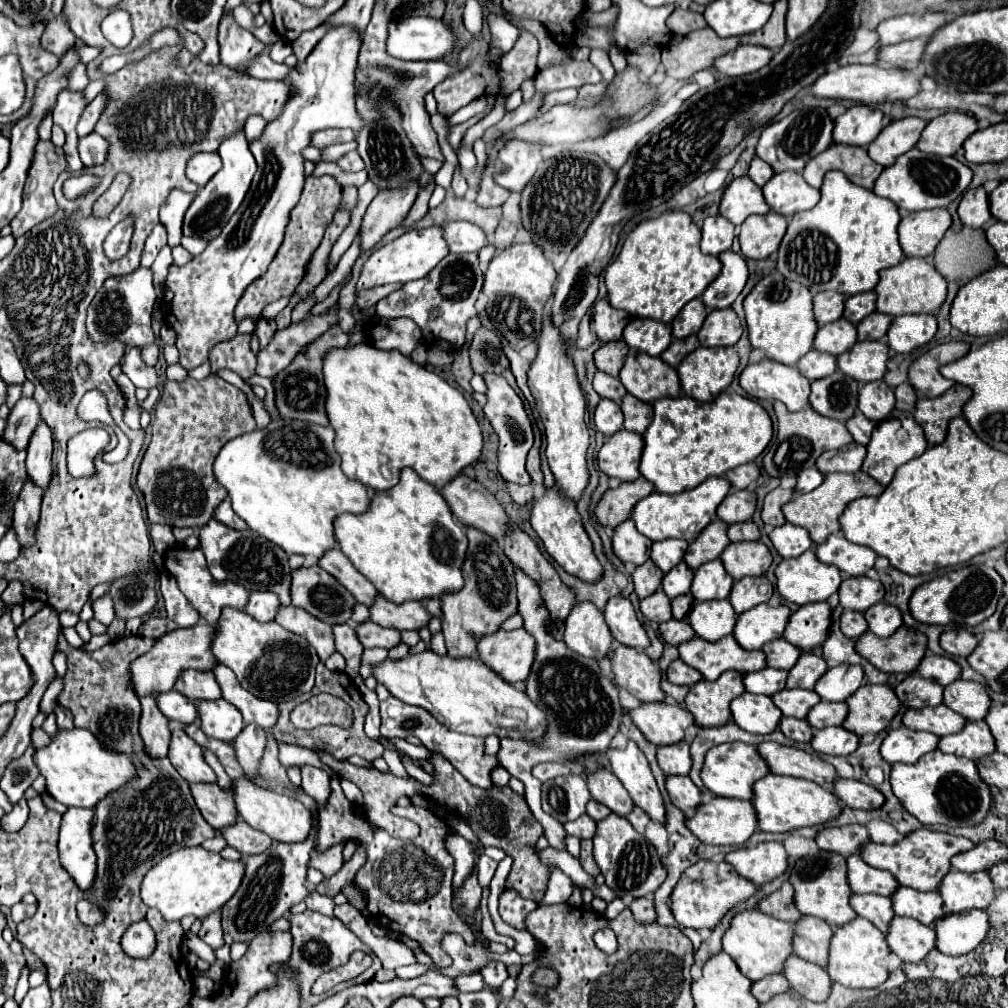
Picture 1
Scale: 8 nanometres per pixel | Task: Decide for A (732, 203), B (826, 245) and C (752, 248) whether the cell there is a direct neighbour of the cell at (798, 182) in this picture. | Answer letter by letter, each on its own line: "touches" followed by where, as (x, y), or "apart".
A: touches (765, 199)
B: touches (811, 207)
C: touches (780, 214)

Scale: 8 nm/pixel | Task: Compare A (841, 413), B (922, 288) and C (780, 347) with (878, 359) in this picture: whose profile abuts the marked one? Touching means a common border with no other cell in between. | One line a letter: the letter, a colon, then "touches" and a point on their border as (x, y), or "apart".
A: touches (849, 376)
B: apart
C: apart

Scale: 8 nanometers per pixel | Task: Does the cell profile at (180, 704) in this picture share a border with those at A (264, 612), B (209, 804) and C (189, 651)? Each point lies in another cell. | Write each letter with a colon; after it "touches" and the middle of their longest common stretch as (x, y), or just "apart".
A: apart
B: apart
C: touches (164, 691)

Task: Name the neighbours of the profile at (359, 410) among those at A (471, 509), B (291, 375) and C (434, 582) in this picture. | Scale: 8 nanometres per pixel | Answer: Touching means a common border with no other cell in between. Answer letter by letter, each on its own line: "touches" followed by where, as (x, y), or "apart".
A: touches (451, 479)
B: touches (323, 380)
C: touches (399, 477)

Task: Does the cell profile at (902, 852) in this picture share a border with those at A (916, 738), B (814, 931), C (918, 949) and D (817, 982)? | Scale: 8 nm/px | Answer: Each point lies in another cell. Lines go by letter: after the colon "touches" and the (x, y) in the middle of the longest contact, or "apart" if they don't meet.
A: apart
B: apart
C: apart
D: apart

